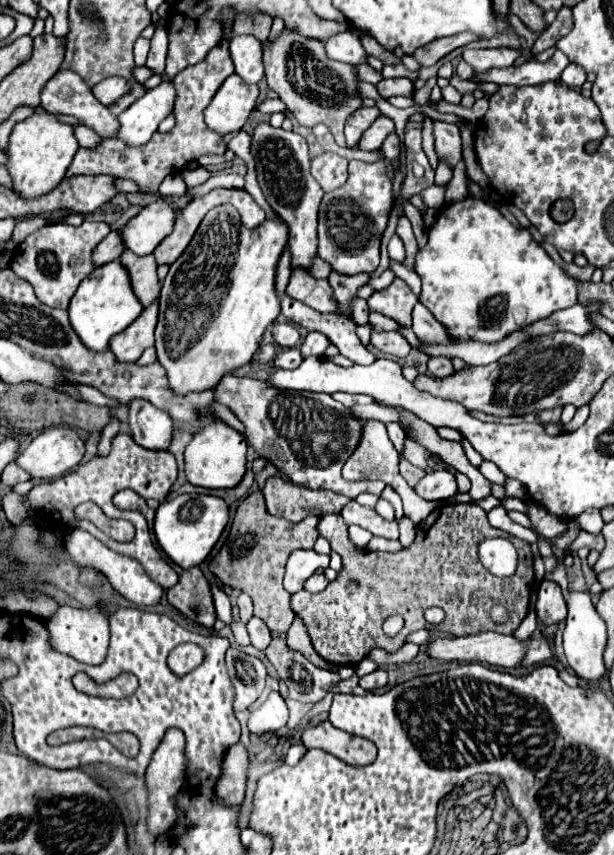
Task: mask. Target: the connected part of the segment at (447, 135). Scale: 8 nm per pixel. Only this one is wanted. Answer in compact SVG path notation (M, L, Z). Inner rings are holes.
M433 122L435 132L435 150L441 160L449 164L449 168L455 168L455 164L461 160L461 136L459 128L455 124L445 122Z

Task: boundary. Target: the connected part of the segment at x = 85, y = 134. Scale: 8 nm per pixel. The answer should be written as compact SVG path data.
M75 126L75 136L81 148L97 148L101 137L87 126Z

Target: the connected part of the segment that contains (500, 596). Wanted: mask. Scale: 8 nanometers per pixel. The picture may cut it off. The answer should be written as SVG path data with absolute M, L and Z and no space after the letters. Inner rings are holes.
M477 504L439 508L433 516L429 516L429 520L421 522L417 530L417 540L407 550L395 554L367 552L365 556L351 544L347 524L339 514L319 518L319 534L323 538L329 536L331 550L343 558L343 570L323 592L310 593L303 589L291 594L291 608L295 616L303 620L311 644L323 660L337 666L357 666L373 648L381 648L389 654L397 652L403 646L405 636L421 628L441 630L451 636L487 632L483 628L491 628L501 634L513 634L517 630L521 620L527 616L529 592L535 580L529 544L503 530L491 528L487 512ZM487 536L507 538L517 548L519 564L511 578L495 578L479 562L477 546ZM501 600L505 600L509 620L497 626L491 624L489 610ZM431 606L445 610L443 624L433 626L423 618L423 612ZM393 614L401 614L405 626L399 634L389 638L383 632L383 622ZM465 620L469 620L469 624Z

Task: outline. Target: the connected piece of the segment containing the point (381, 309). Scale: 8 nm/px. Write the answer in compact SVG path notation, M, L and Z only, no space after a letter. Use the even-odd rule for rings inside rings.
M395 278L389 288L375 292L367 300L371 310L393 318L399 326L411 326L411 308L415 306L415 302L417 296L401 278Z

